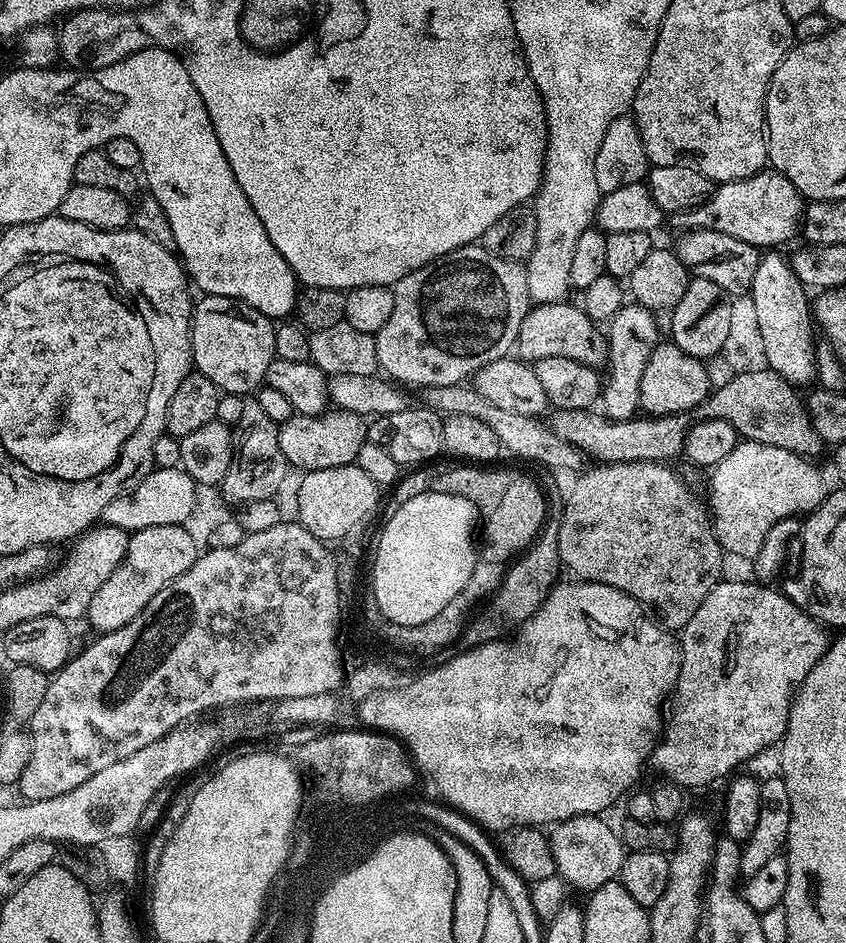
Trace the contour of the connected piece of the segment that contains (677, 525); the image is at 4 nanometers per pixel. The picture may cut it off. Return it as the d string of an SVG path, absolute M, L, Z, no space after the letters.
M643 460L642 462L626 462L625 464L603 463L602 468L594 468L590 472L581 471L576 481L572 484L572 489L567 489L564 496L564 509L561 514L561 525L558 529L558 554L560 555L561 565L566 569L569 568L573 572L573 577L589 580L590 582L598 582L606 586L614 586L614 590L622 590L628 596L633 596L637 602L645 609L653 608L655 619L659 621L663 627L669 630L679 630L686 626L686 622L690 622L690 618L694 618L698 606L702 606L706 594L710 594L710 590L714 590L714 586L719 584L722 579L720 571L724 568L724 560L726 561L726 553L720 547L718 538L712 529L712 518L709 509L671 472L667 463L661 462L651 464Z

